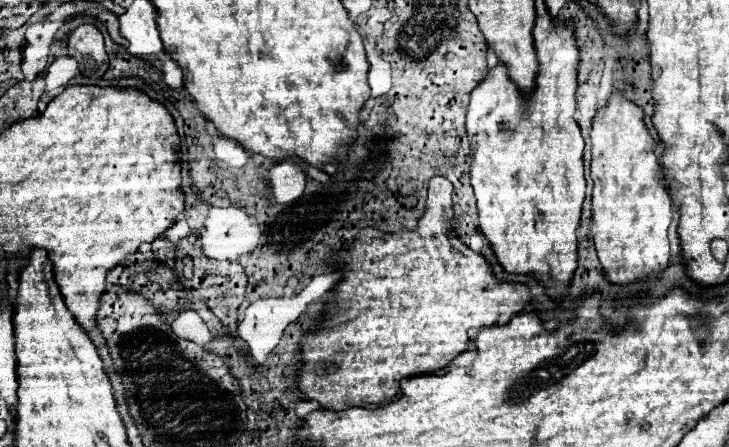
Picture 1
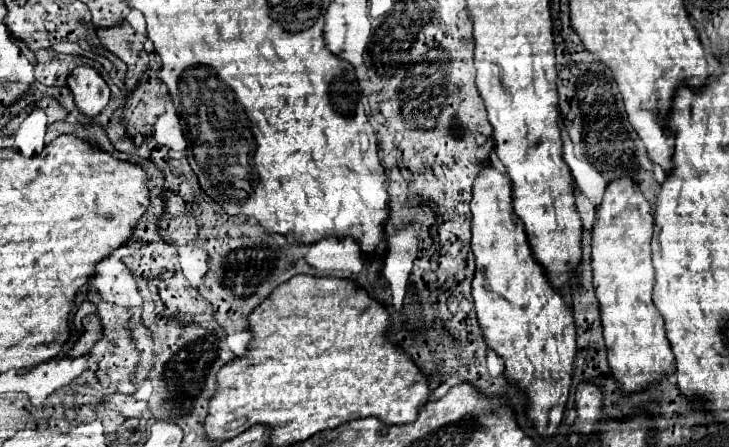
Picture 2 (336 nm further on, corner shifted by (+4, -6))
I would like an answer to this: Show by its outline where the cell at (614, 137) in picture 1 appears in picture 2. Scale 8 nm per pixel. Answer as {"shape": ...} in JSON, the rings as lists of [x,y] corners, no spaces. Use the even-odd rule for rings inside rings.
{"shape":[[[631,178],[611,180],[605,188],[603,202],[595,210],[595,226],[591,232],[591,268],[593,268],[593,288],[599,302],[603,338],[607,346],[611,374],[623,384],[621,386],[623,392],[637,392],[641,388],[647,388],[649,382],[673,370],[671,366],[673,354],[669,340],[665,336],[665,322],[651,298],[655,282],[655,272],[651,266],[651,248],[649,248],[651,230],[653,230],[651,204],[643,196],[639,184],[633,182]]]}

